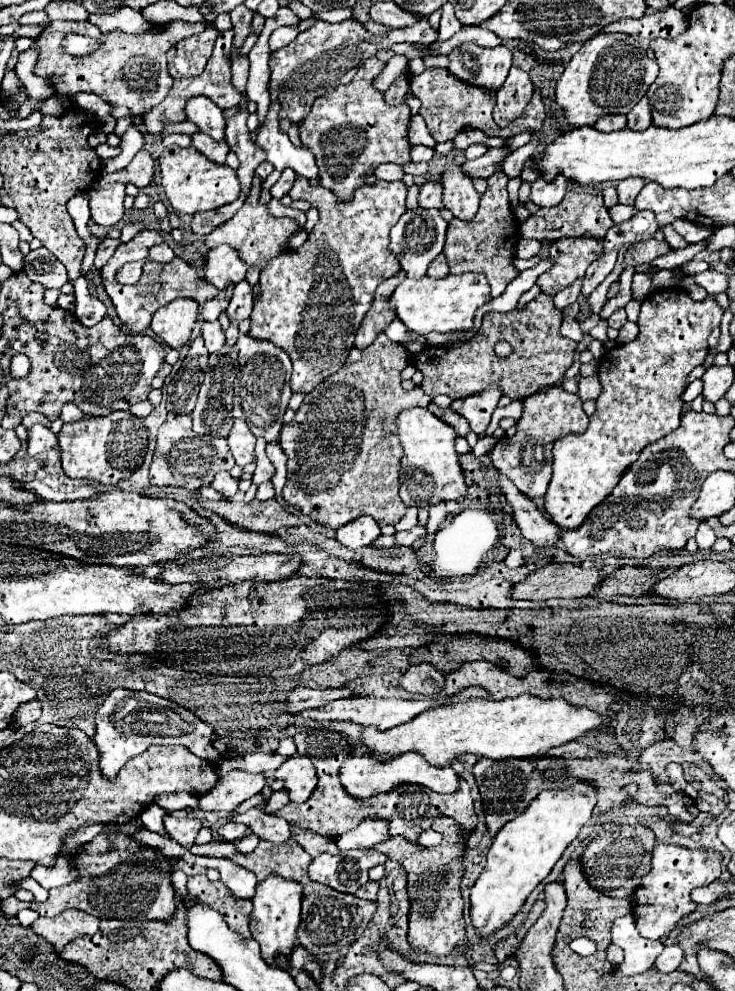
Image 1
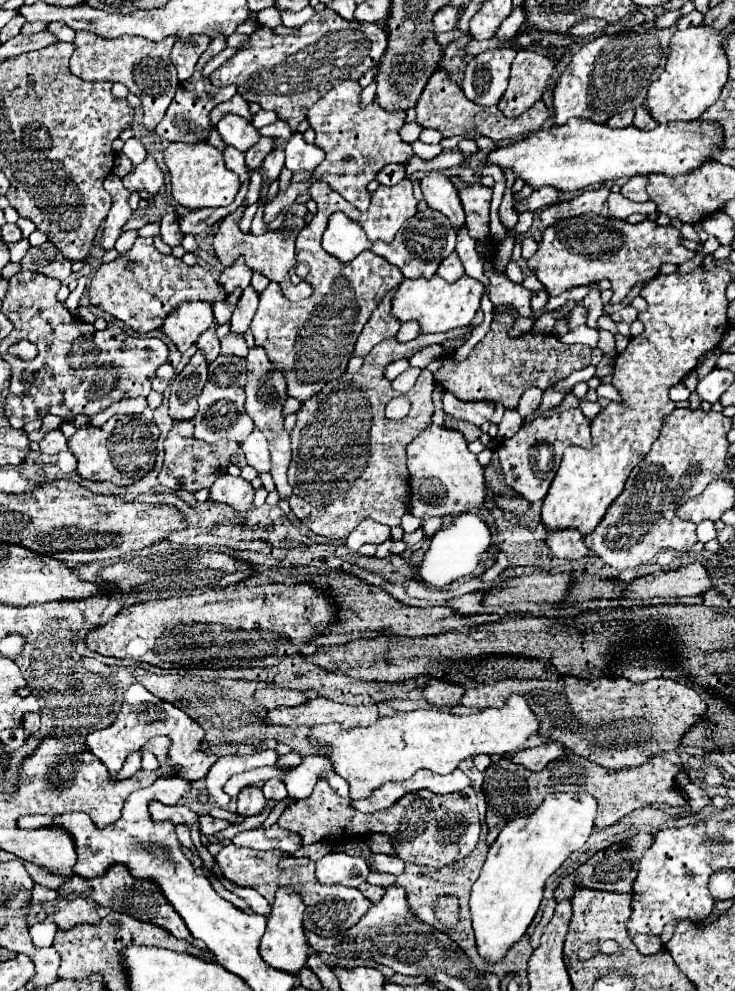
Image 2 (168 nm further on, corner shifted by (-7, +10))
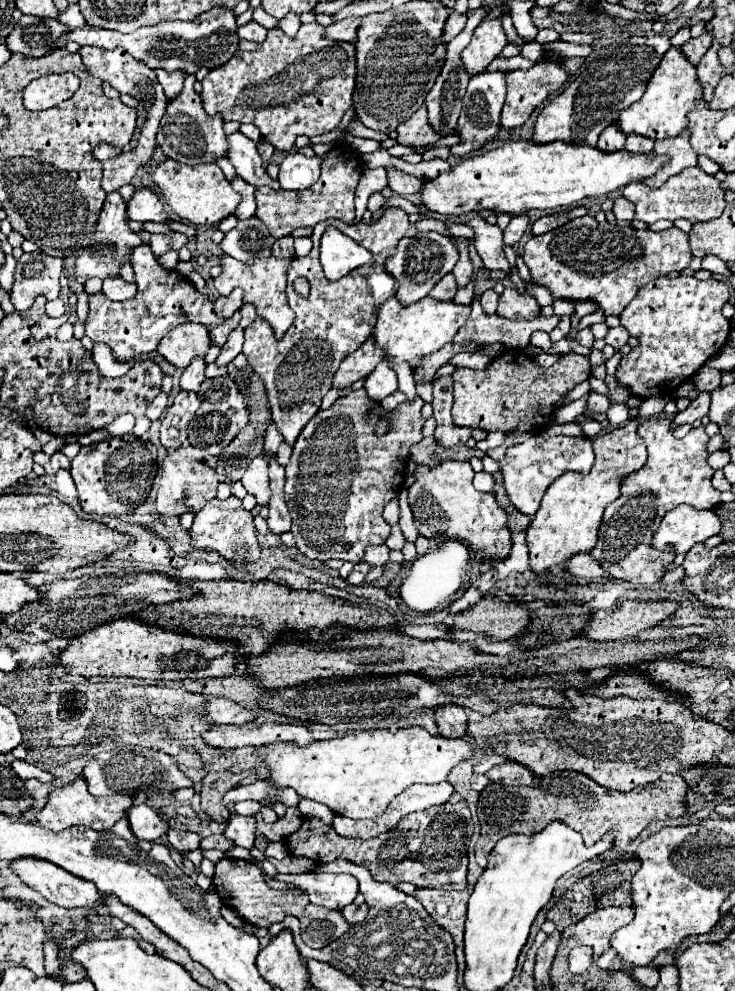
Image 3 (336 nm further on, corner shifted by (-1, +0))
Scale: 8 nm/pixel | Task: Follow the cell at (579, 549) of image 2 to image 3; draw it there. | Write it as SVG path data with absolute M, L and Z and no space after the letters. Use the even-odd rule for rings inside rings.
M577 554L567 564L569 564L569 572L577 578L589 578L589 580L609 578L609 572L605 572L599 560L593 560L591 554Z

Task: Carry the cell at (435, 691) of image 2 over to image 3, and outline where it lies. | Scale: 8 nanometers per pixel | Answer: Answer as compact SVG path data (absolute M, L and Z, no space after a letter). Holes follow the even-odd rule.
M461 706L437 708L435 722L443 738L463 738L467 734L467 712Z

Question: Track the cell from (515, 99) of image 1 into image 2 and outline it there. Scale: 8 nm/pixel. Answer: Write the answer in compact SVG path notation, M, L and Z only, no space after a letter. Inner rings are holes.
M521 50L511 64L511 80L499 100L499 110L507 118L527 112L543 94L553 74L553 62L531 50Z

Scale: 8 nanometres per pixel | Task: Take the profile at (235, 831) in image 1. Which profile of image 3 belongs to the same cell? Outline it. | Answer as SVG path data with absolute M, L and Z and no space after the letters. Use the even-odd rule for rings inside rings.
M169 830L167 840L179 854L187 854L191 850L197 850L201 838L193 832L187 832L187 830Z

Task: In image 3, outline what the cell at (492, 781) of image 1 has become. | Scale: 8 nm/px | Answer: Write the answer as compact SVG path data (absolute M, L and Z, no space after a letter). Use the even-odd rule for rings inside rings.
M551 772L535 778L529 786L503 786L489 782L479 794L477 816L481 822L481 836L475 844L475 858L481 868L487 866L487 858L497 840L509 834L535 834L541 832L549 822L565 822L575 828L587 846L599 842L607 832L615 834L613 848L609 852L621 852L633 842L651 820L669 820L687 814L687 784L679 774L663 774L661 780L645 788L631 792L615 792L599 786L591 778L579 772Z

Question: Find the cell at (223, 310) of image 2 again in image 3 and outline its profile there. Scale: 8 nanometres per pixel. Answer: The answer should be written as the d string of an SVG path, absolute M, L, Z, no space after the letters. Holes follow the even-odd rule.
M235 312L229 320L223 320L219 326L215 326L215 328L211 330L211 342L213 342L213 346L219 346L219 348L221 348L221 346L225 344L227 336L237 328L239 320L241 320L241 314Z

